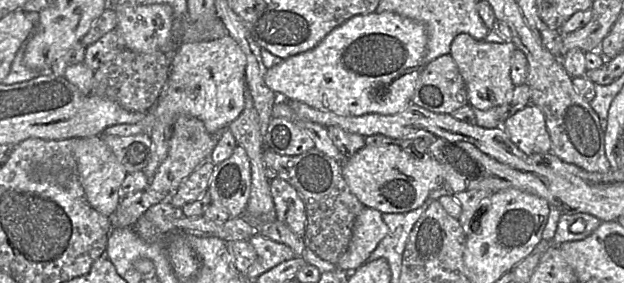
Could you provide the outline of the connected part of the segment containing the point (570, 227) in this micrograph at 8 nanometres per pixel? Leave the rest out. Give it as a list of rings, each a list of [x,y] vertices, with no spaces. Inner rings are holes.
[[[587,213],[561,214],[551,244],[559,246],[565,242],[583,240],[592,234],[601,222]]]

